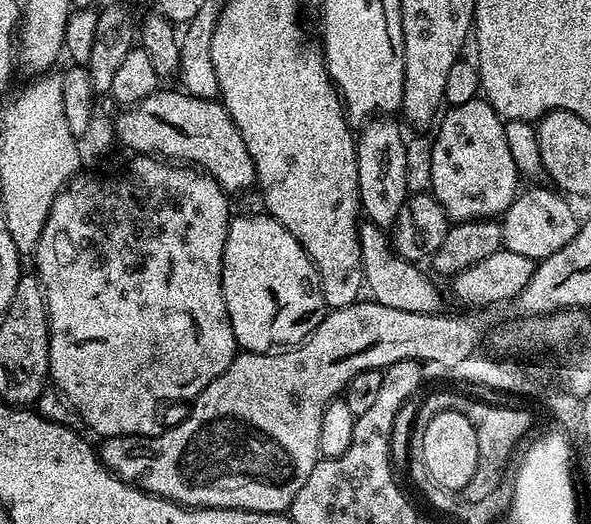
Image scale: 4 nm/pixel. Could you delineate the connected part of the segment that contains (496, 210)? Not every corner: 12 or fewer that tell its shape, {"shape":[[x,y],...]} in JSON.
{"shape":[[485,98],[432,136],[429,191],[451,221],[501,217],[520,191]]}

